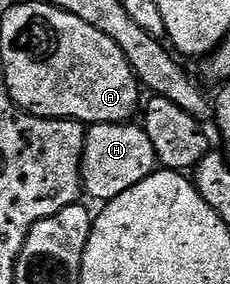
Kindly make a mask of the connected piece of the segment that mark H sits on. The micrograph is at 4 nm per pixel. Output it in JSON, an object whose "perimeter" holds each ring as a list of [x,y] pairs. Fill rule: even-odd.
{"perimeter":[[[97,122],[87,127],[84,136],[84,155],[80,165],[80,180],[83,193],[87,197],[89,194],[90,197],[97,198],[100,204],[107,204],[113,198],[122,196],[122,192],[134,188],[157,169],[158,163],[150,137],[148,137],[143,125],[132,125],[128,122]]]}

